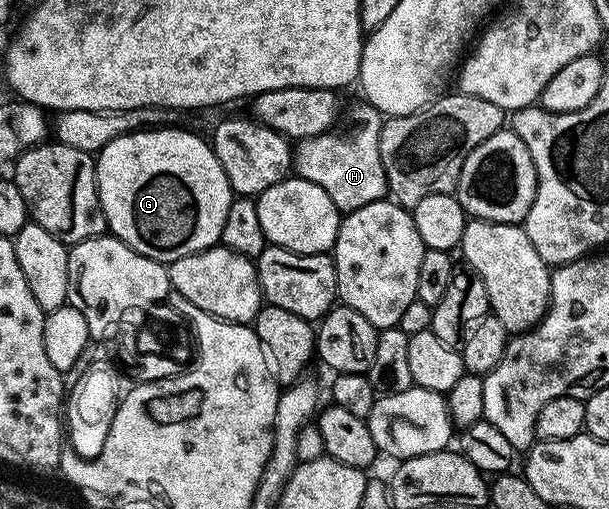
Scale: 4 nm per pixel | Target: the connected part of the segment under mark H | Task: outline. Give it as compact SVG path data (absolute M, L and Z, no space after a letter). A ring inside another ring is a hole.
M361 105L352 107L347 114L345 111L344 117L331 130L324 131L320 136L301 139L292 150L293 169L297 177L312 180L312 184L320 184L320 188L324 188L324 192L332 196L339 212L349 212L356 208L364 208L364 204L381 202L388 194L384 164L380 160L380 132L384 118L375 106Z

